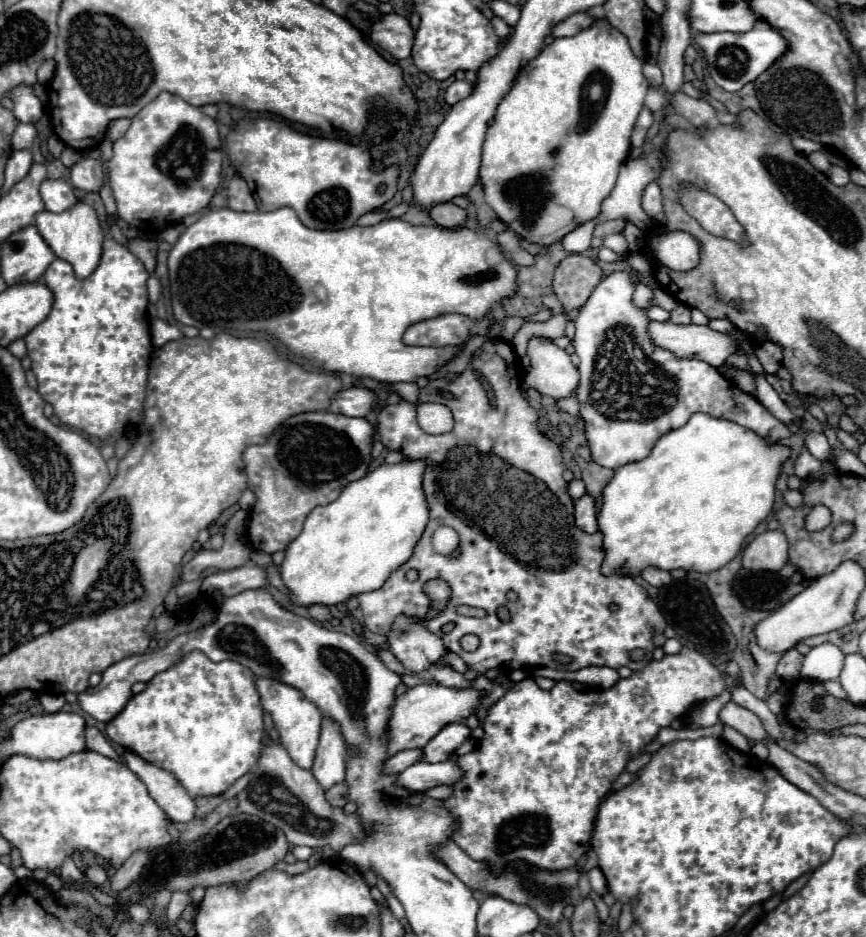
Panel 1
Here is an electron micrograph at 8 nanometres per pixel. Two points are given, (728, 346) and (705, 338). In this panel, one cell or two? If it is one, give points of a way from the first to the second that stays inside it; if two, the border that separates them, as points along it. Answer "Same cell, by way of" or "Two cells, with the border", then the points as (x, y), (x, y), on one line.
Same cell, by way of (716, 344)

